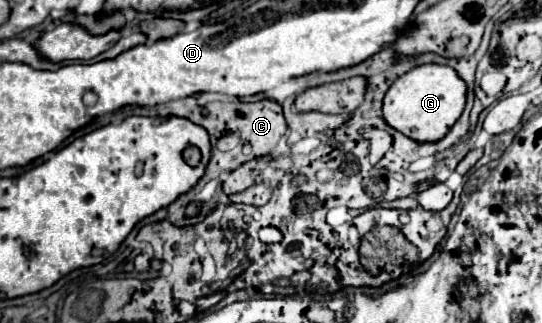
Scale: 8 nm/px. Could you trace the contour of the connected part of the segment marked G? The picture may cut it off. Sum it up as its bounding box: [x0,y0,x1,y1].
[383,65,465,143]

